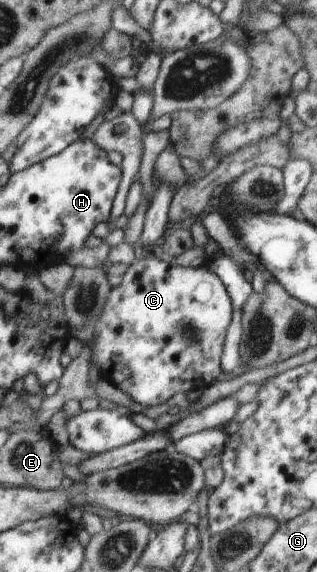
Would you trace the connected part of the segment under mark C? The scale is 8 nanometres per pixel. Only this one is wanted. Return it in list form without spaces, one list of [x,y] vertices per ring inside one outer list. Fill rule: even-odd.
[[[156,255],[133,262],[123,275],[121,283],[111,285],[101,317],[93,319],[81,329],[70,328],[70,337],[82,345],[92,347],[91,367],[98,369],[101,378],[106,378],[119,387],[135,403],[149,408],[165,403],[176,393],[208,388],[221,378],[221,345],[233,317],[231,305],[227,288],[219,276],[205,266],[170,265],[166,258],[159,259]],[[185,327],[193,331],[191,337],[183,333]]]

